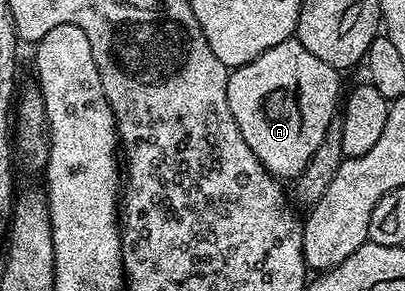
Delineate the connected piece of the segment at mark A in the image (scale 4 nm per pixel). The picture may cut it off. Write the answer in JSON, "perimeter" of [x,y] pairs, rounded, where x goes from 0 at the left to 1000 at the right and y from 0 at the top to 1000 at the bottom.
{"perimeter":[[[731,127],[672,155],[642,196],[568,244],[563,375],[573,375],[612,512],[669,601],[696,622],[723,619],[765,557],[837,378],[835,271],[837,247],[760,182]]]}

